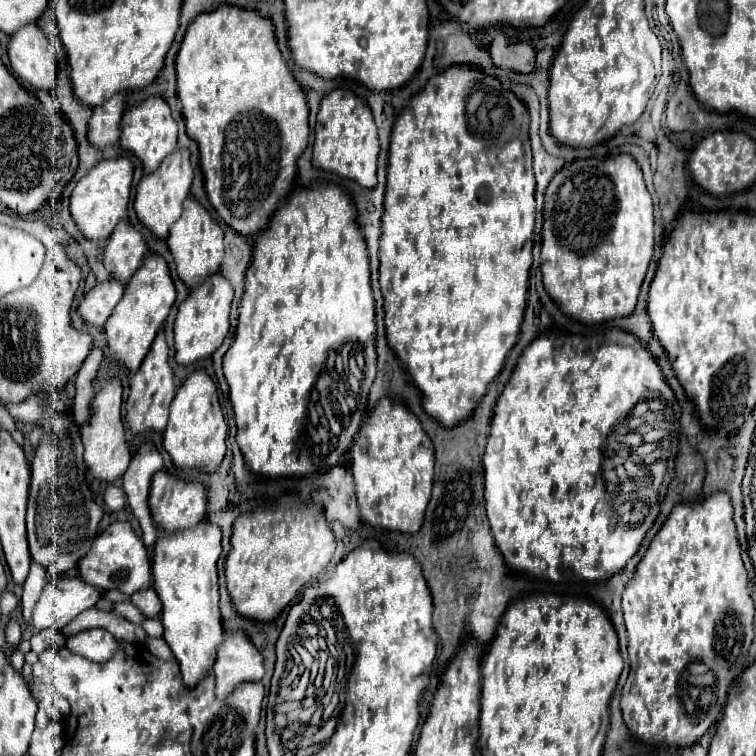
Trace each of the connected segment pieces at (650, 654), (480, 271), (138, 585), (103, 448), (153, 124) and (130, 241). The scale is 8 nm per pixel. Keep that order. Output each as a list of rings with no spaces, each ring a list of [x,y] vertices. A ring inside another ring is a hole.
[[[722,491],[710,495],[710,497],[704,497],[696,503],[682,503],[682,505],[676,505],[670,513],[670,517],[664,521],[662,529],[658,531],[658,535],[654,537],[652,545],[648,547],[644,559],[638,563],[636,567],[636,573],[634,577],[630,579],[626,591],[624,591],[624,597],[622,597],[622,607],[624,607],[624,623],[626,623],[626,629],[628,629],[628,657],[630,657],[630,675],[628,675],[628,681],[622,689],[622,701],[620,701],[620,707],[622,707],[622,717],[624,717],[624,723],[630,731],[630,735],[634,739],[640,739],[642,743],[648,743],[648,745],[666,745],[668,749],[688,749],[688,747],[694,747],[700,737],[722,717],[722,707],[726,705],[726,697],[728,697],[728,689],[730,685],[740,677],[740,673],[748,667],[748,649],[750,649],[750,643],[754,639],[754,627],[752,627],[752,619],[754,619],[754,603],[752,603],[752,597],[750,597],[750,591],[748,591],[748,575],[746,575],[746,569],[744,569],[744,563],[742,563],[742,557],[740,557],[740,545],[738,545],[738,539],[736,539],[736,527],[734,527],[734,519],[732,519],[732,503],[730,503],[730,497]],[[698,665],[704,665],[704,671],[708,669],[710,673],[694,673],[694,667]]]
[[[468,65],[448,67],[444,73],[432,77],[422,93],[412,97],[410,105],[400,113],[394,123],[392,141],[390,141],[390,159],[388,159],[388,185],[384,199],[384,217],[382,217],[382,245],[380,245],[380,289],[384,295],[386,311],[386,337],[392,351],[398,355],[406,371],[410,373],[414,385],[422,393],[424,411],[434,417],[444,427],[454,427],[470,417],[478,407],[480,399],[486,393],[488,383],[492,383],[504,367],[508,351],[516,345],[520,325],[526,309],[526,293],[532,265],[532,247],[534,247],[534,169],[532,169],[532,151],[528,137],[528,111],[526,105],[504,91],[502,85],[496,87],[496,81],[472,69]],[[480,187],[490,187],[492,197],[488,203],[478,199]]]
[[[114,521],[94,539],[90,553],[86,553],[86,557],[82,557],[82,561],[78,563],[78,575],[86,583],[90,583],[102,591],[118,589],[128,595],[148,589],[150,581],[152,581],[148,551],[144,547],[142,539],[132,531],[128,521]]]
[[[106,377],[102,389],[94,395],[90,407],[90,419],[82,427],[82,445],[84,445],[84,465],[88,473],[100,481],[116,481],[128,469],[132,455],[124,437],[122,423],[122,387],[118,377]]]
[[[150,97],[142,105],[128,109],[122,117],[120,147],[132,151],[142,161],[144,173],[152,173],[154,169],[158,169],[158,165],[176,149],[176,139],[178,139],[176,121],[172,119],[170,107],[162,97]]]
[[[120,221],[108,239],[104,249],[104,267],[112,279],[128,283],[146,255],[146,243],[142,235],[128,223]]]

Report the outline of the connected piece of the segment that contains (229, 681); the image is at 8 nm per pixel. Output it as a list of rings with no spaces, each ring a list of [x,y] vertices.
[[[224,631],[224,643],[218,651],[218,665],[214,675],[216,697],[220,701],[234,693],[236,685],[262,679],[264,675],[262,655],[242,631],[238,633]]]

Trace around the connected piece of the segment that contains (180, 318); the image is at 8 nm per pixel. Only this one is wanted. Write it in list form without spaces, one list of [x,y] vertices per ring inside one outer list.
[[[220,273],[210,277],[198,289],[190,291],[188,299],[180,305],[176,321],[174,321],[174,347],[176,347],[174,361],[178,365],[188,367],[200,359],[206,359],[222,345],[230,327],[228,315],[230,315],[232,295],[234,295],[232,285]]]

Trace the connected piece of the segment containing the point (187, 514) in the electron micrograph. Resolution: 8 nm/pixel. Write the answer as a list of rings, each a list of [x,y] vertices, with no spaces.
[[[158,471],[152,477],[148,505],[150,505],[156,529],[160,529],[164,533],[190,529],[206,517],[206,489],[198,481],[180,481],[178,477],[172,477],[172,475],[166,475],[164,471]]]

